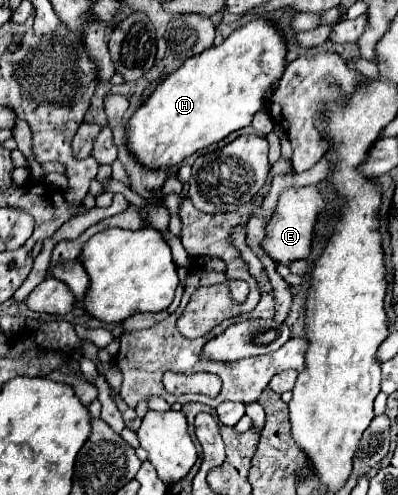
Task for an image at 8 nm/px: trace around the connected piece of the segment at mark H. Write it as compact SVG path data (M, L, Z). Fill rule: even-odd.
M258 17L238 27L220 45L212 45L200 55L188 59L172 75L168 75L138 107L138 111L132 113L132 117L128 119L128 147L132 155L136 155L136 159L146 167L168 169L180 165L184 157L190 157L196 151L222 141L232 131L248 127L252 123L252 117L262 109L264 95L280 81L282 73L286 71L286 57L288 47L276 23Z

